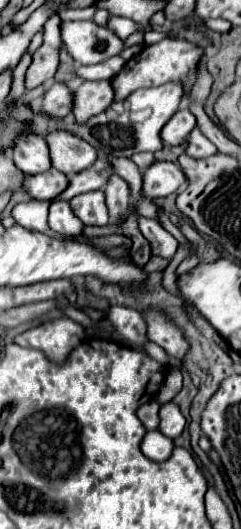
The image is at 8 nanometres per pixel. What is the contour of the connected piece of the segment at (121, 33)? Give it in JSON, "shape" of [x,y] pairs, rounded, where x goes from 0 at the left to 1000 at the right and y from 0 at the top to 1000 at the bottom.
{"shape":[[[461,32],[461,36],[452,36],[452,55],[477,59],[506,76],[519,76],[564,59],[589,59],[606,64],[631,57],[622,47],[593,49],[544,36],[519,36],[519,32]]]}

